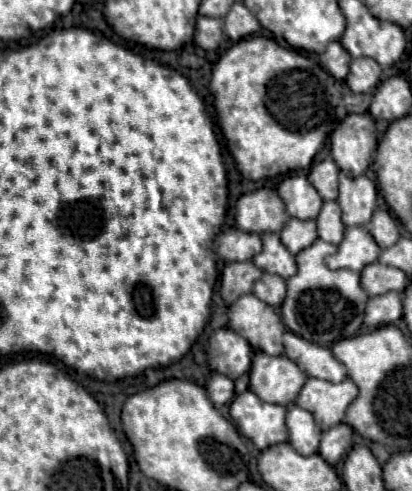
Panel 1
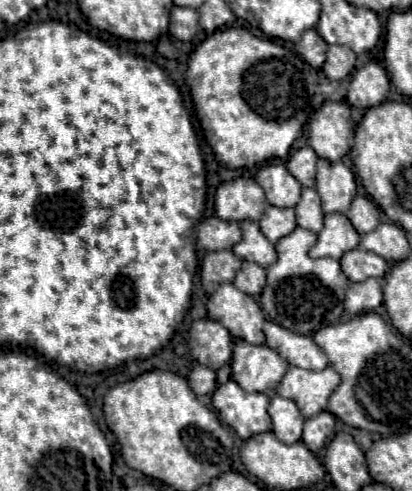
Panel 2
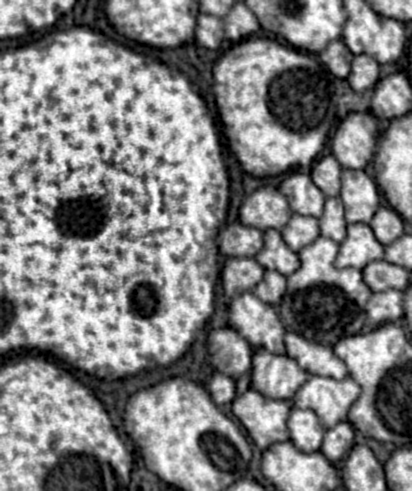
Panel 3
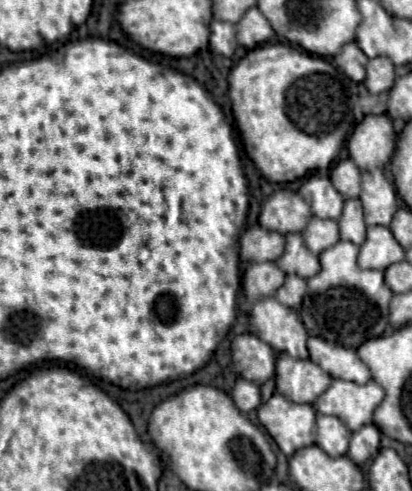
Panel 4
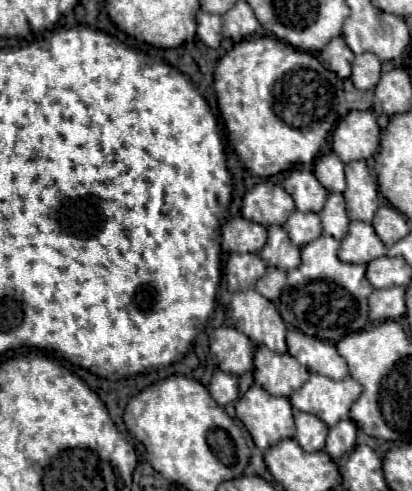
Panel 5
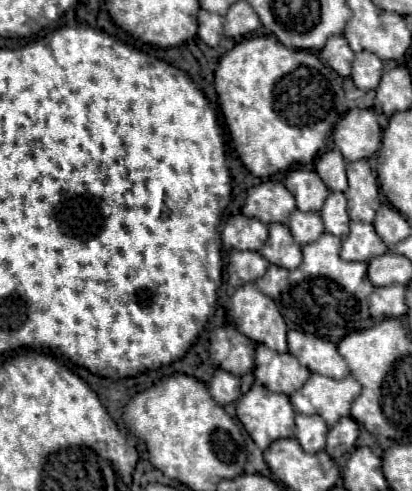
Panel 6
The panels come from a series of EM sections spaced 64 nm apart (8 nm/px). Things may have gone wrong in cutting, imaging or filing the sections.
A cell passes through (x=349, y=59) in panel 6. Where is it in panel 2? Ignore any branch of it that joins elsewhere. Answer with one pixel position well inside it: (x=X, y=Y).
(x=313, y=49)

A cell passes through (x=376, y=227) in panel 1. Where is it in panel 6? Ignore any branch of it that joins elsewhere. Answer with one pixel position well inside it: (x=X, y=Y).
(x=391, y=225)

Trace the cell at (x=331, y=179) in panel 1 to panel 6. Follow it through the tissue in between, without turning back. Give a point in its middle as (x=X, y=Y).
(x=332, y=167)

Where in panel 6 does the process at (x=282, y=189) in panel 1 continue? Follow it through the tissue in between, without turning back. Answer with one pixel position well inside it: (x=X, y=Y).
(x=310, y=191)

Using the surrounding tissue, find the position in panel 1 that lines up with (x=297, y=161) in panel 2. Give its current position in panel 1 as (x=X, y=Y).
(x=320, y=172)

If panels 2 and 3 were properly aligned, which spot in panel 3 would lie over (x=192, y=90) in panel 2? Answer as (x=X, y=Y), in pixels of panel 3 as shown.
(x=216, y=99)

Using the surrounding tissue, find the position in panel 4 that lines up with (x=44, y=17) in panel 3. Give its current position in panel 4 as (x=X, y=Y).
(x=57, y=29)

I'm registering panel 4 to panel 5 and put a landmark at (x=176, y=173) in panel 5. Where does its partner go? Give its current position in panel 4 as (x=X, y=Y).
(x=194, y=181)

